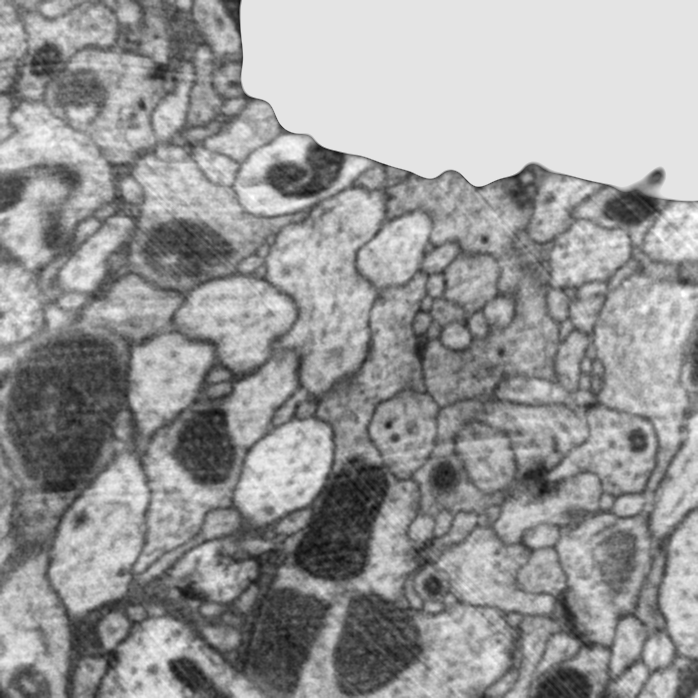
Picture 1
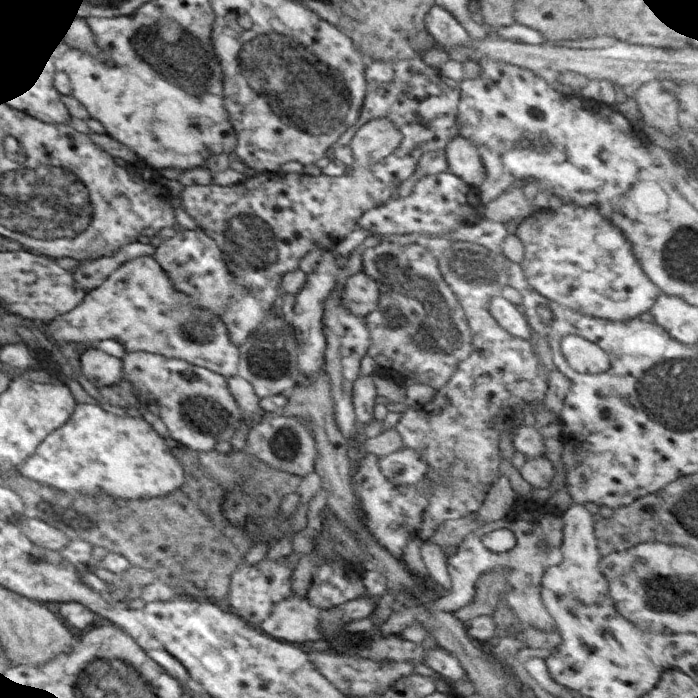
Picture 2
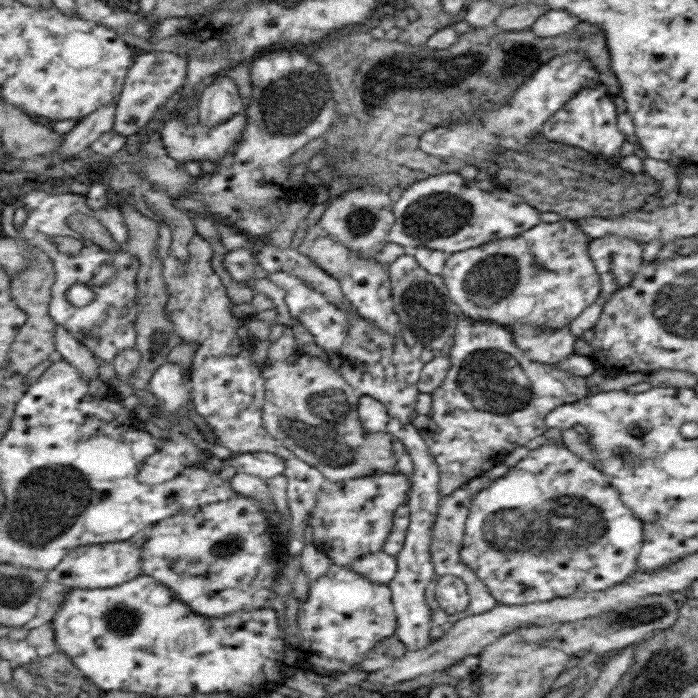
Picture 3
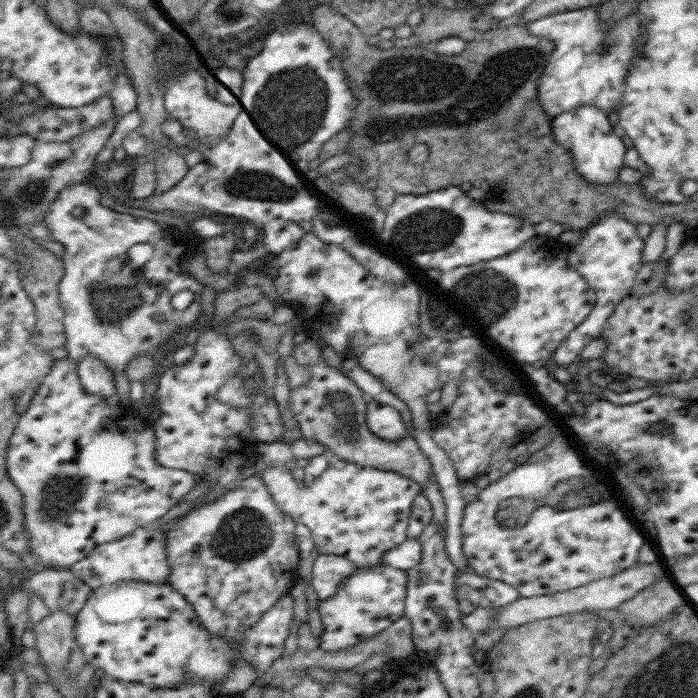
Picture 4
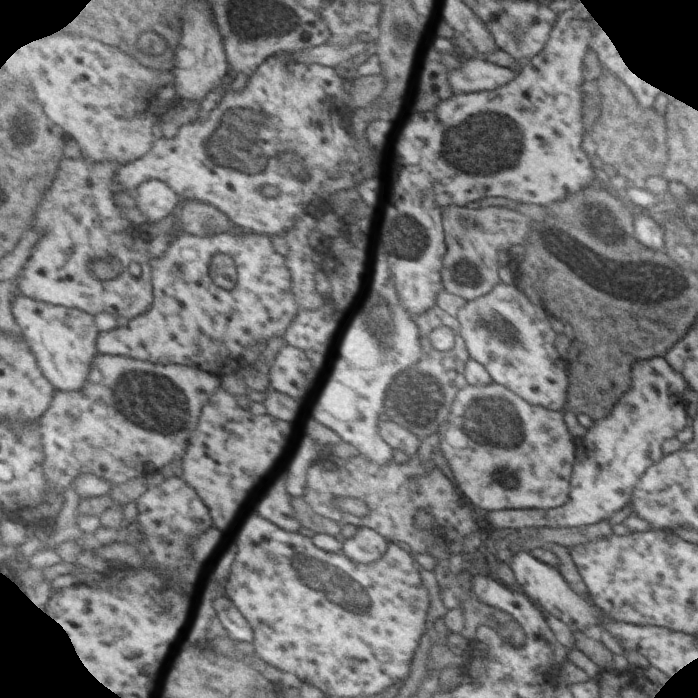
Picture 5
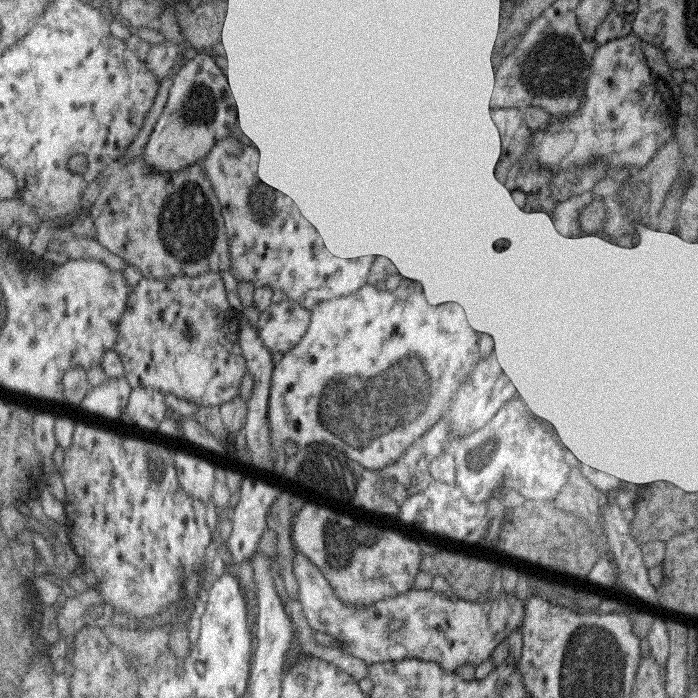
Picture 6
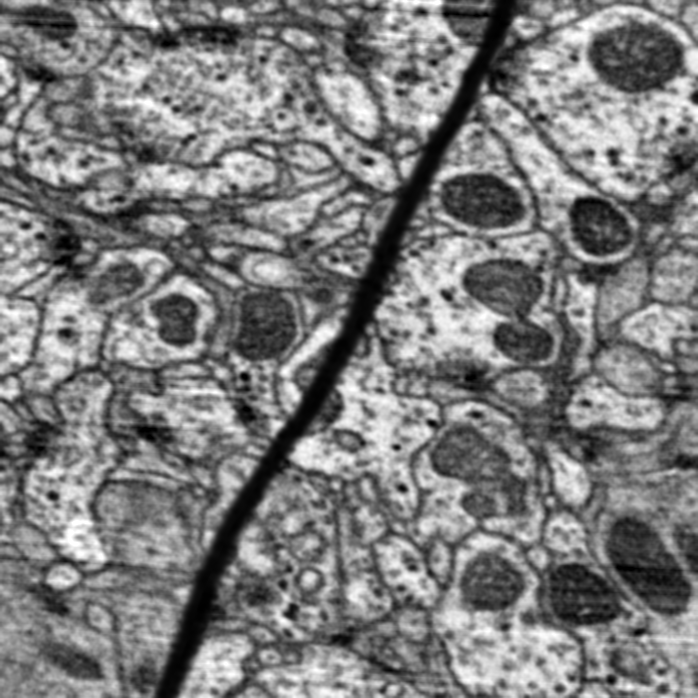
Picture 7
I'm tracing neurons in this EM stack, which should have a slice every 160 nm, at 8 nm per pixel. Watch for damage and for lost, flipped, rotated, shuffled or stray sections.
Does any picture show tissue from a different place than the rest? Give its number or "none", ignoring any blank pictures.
1

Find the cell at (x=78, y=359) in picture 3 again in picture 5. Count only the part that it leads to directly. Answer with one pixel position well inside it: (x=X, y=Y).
(x=156, y=200)

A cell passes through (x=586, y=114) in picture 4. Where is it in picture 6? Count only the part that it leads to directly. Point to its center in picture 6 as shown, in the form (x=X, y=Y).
(x=418, y=623)

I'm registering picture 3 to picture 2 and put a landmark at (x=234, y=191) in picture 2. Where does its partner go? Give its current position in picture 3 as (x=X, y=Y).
(x=533, y=416)

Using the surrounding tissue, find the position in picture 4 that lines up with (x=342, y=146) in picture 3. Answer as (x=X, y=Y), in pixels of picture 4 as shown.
(x=331, y=156)

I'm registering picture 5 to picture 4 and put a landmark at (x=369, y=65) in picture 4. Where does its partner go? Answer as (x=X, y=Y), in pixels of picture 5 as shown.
(x=571, y=173)

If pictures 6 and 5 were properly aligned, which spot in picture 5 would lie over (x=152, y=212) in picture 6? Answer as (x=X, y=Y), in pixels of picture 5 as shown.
(x=129, y=435)

